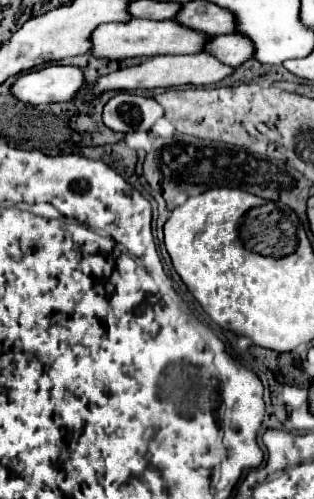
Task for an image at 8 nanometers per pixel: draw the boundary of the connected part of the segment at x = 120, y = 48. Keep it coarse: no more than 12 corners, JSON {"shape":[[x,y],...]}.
{"shape":[[131,19],[93,31],[105,59],[199,53],[207,33]]}

